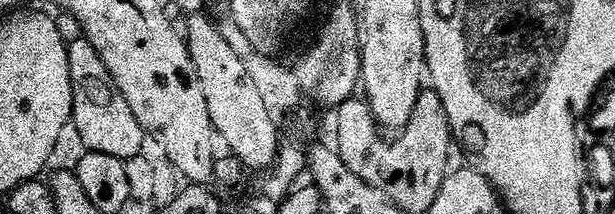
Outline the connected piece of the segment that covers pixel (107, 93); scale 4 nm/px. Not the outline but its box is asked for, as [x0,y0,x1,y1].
[67,38,146,161]

